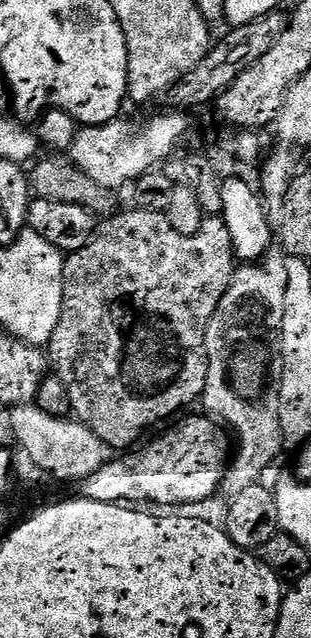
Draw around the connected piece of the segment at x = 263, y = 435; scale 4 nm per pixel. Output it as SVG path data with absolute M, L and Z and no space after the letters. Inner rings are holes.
M210 365L208 368L208 379L205 382L205 389L200 397L201 404L206 405L205 411L219 421L225 420L235 428L240 438L238 456L229 465L226 476L222 480L221 493L228 498L238 496L245 488L256 482L254 472L256 470L256 458L260 456L276 456L283 448L288 434L277 424L277 413L275 411L262 410L252 406L244 400L230 383L230 374L221 369L220 366Z

